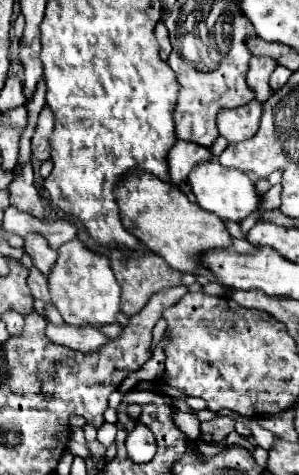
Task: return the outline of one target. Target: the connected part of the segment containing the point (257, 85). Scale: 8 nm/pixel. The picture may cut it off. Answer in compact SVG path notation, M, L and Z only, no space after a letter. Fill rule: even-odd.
M252 57L250 59L250 69L248 69L248 87L254 91L254 99L258 103L264 103L270 95L270 85L268 85L268 77L274 71L276 63L272 59L266 57Z

